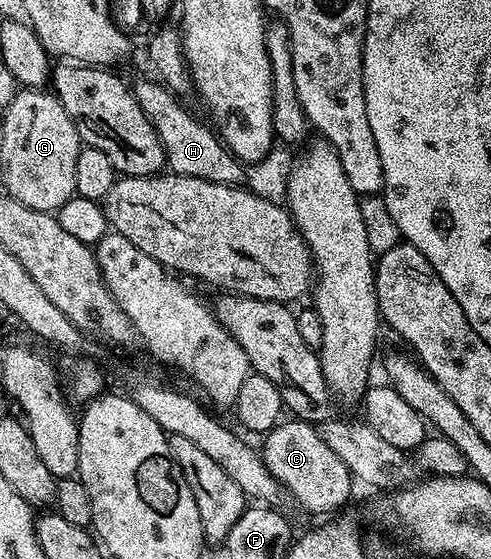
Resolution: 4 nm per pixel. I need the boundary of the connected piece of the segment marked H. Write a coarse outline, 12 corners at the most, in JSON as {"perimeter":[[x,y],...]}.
{"perimeter":[[156,79],[132,89],[168,171],[220,184],[246,169]]}

